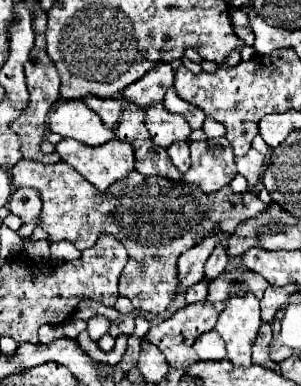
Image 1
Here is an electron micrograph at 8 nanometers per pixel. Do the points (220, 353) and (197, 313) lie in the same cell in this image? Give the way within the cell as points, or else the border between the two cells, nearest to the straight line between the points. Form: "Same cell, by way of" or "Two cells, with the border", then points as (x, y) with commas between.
Two cells, with the border (199, 361), (192, 346), (196, 338), (200, 337), (200, 334), (214, 329)

